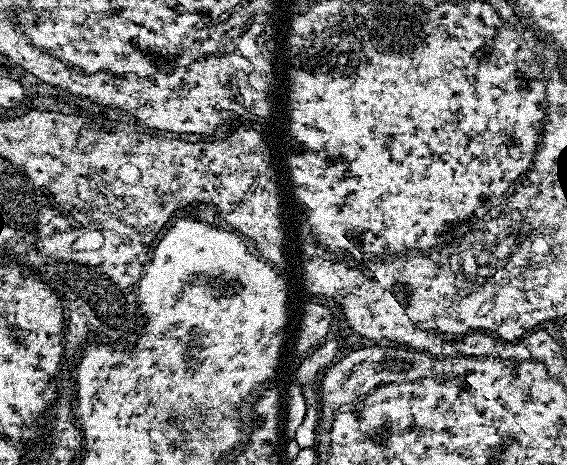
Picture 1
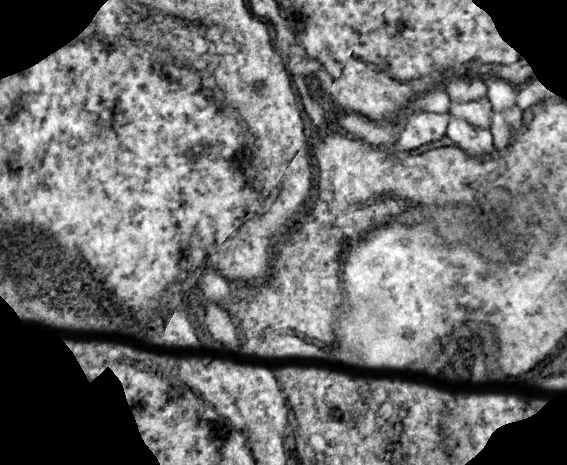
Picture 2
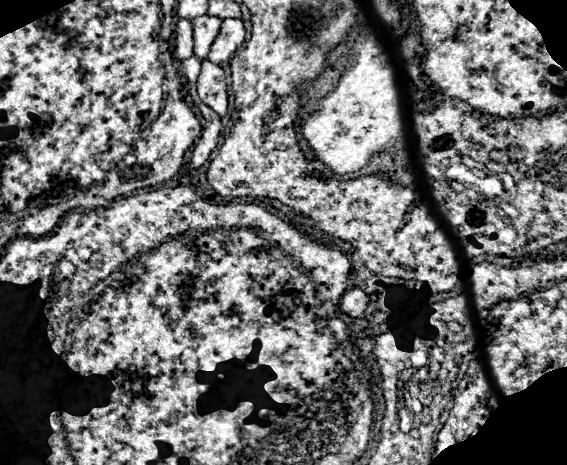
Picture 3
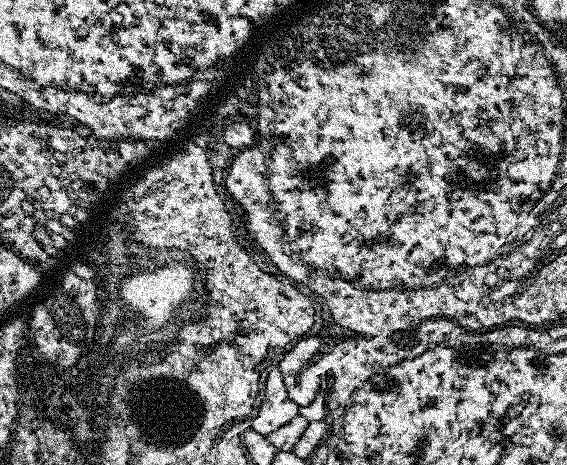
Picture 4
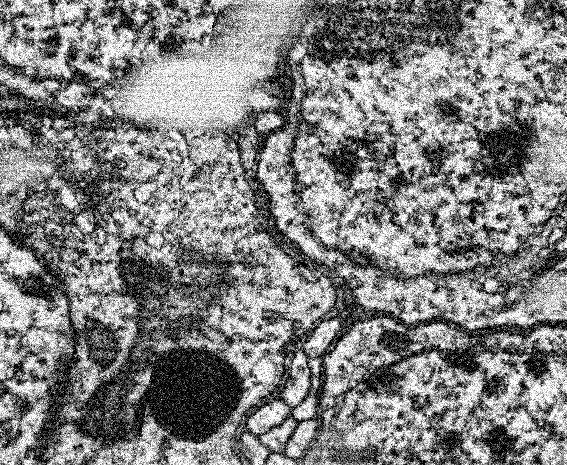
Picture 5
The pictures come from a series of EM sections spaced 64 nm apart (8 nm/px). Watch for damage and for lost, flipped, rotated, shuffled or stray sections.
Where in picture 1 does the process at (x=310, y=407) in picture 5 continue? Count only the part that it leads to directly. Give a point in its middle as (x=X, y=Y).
(x=306, y=436)

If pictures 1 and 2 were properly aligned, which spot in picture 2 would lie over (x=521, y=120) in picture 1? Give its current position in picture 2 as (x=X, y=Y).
(x=48, y=80)

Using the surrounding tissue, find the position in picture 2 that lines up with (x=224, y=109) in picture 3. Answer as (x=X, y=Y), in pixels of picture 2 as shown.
(x=403, y=147)

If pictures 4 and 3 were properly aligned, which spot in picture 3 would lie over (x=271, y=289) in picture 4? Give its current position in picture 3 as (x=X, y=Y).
(x=258, y=184)

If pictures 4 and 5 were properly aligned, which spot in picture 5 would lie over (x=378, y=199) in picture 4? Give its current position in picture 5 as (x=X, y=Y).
(x=404, y=179)

